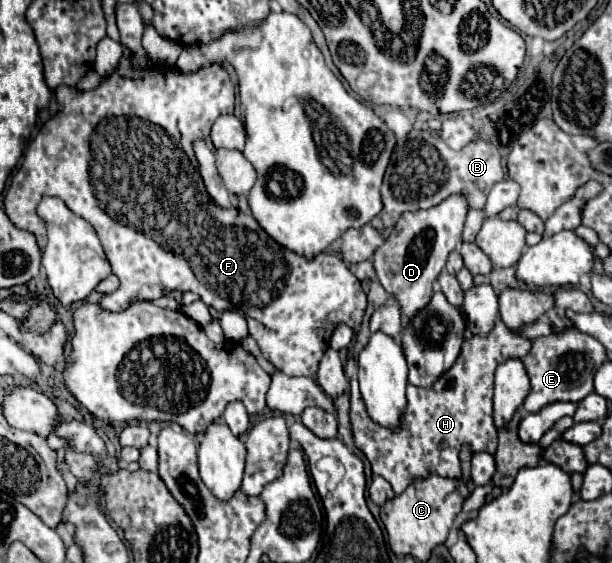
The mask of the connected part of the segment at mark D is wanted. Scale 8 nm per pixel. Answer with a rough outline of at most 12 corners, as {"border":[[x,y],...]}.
{"border":[[469,208],[405,212],[373,268],[405,320],[429,304]]}

